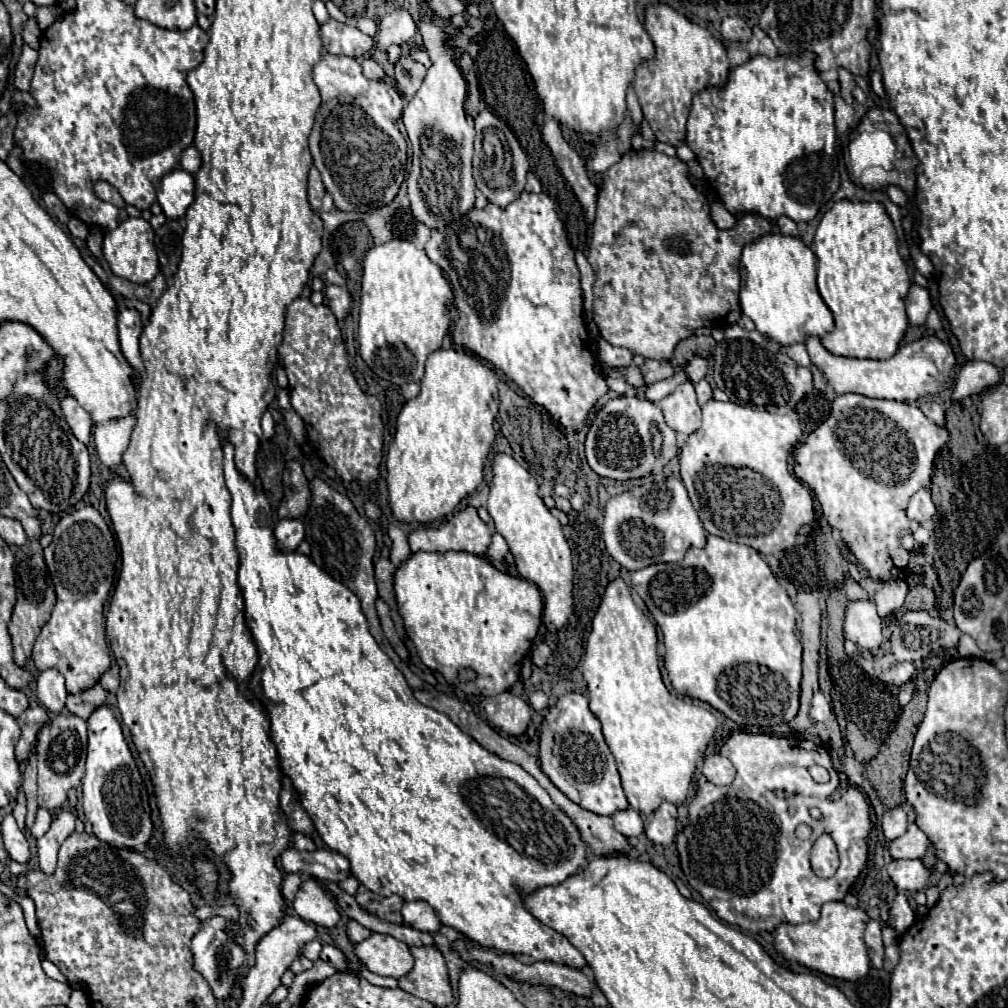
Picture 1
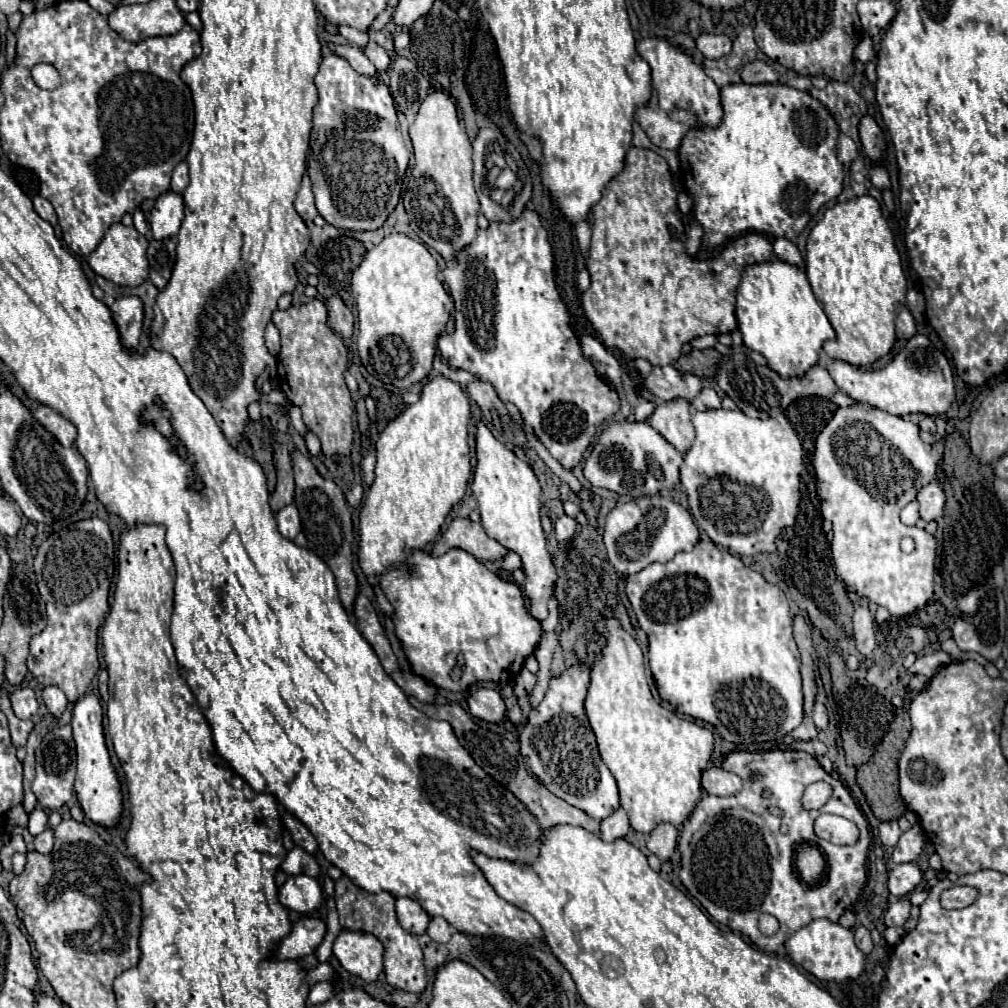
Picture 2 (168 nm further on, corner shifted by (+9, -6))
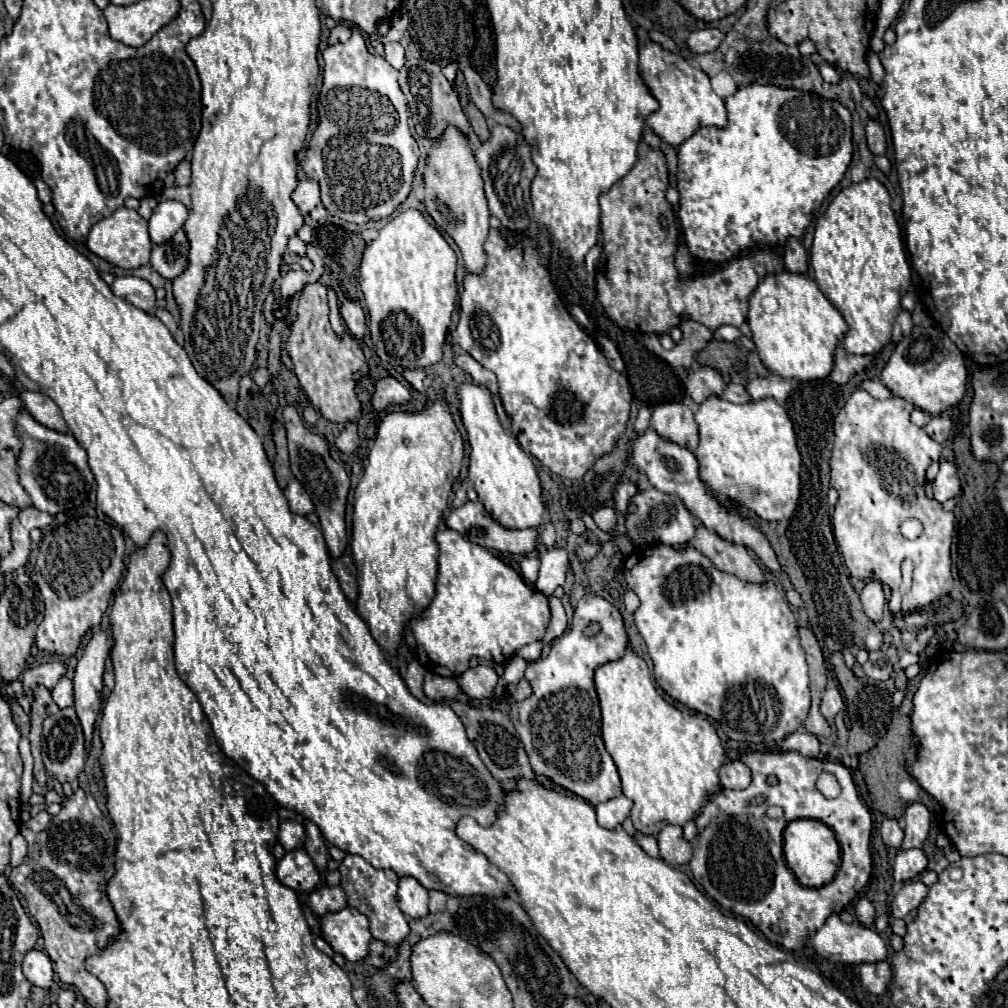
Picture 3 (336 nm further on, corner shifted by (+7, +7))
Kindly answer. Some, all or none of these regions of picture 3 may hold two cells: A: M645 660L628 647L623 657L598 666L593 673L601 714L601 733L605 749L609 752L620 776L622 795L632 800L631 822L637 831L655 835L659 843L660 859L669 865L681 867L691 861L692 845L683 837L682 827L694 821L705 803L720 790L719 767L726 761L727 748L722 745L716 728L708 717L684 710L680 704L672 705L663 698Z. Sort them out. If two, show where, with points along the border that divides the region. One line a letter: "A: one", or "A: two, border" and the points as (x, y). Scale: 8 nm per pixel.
A: two, border (681, 827), (677, 824), (666, 822), (655, 835)

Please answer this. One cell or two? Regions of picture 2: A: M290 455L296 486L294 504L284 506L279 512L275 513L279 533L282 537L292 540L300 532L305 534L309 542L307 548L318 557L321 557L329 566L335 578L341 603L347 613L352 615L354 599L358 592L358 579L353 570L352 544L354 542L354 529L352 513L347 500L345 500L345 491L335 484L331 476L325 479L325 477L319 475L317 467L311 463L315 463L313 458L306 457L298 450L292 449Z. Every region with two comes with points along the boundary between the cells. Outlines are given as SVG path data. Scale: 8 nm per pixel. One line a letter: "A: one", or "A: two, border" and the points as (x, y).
A: two, border (294, 503), (299, 513), (302, 531)

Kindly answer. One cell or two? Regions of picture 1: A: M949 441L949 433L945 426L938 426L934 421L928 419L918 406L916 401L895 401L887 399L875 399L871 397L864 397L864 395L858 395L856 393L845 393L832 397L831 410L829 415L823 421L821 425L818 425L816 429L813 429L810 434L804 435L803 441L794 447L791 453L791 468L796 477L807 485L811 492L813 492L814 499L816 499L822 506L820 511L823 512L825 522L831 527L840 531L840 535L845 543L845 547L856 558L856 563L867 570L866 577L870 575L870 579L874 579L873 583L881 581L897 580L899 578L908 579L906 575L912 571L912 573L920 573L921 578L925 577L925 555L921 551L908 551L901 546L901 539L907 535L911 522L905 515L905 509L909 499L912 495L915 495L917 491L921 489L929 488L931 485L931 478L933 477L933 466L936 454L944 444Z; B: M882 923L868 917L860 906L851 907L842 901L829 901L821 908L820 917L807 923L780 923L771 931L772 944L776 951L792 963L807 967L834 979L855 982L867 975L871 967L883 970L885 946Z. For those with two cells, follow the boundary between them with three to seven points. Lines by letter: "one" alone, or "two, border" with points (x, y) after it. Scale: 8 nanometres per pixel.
A: one
B: two, border (870, 919), (866, 923), (862, 937), (871, 966)

